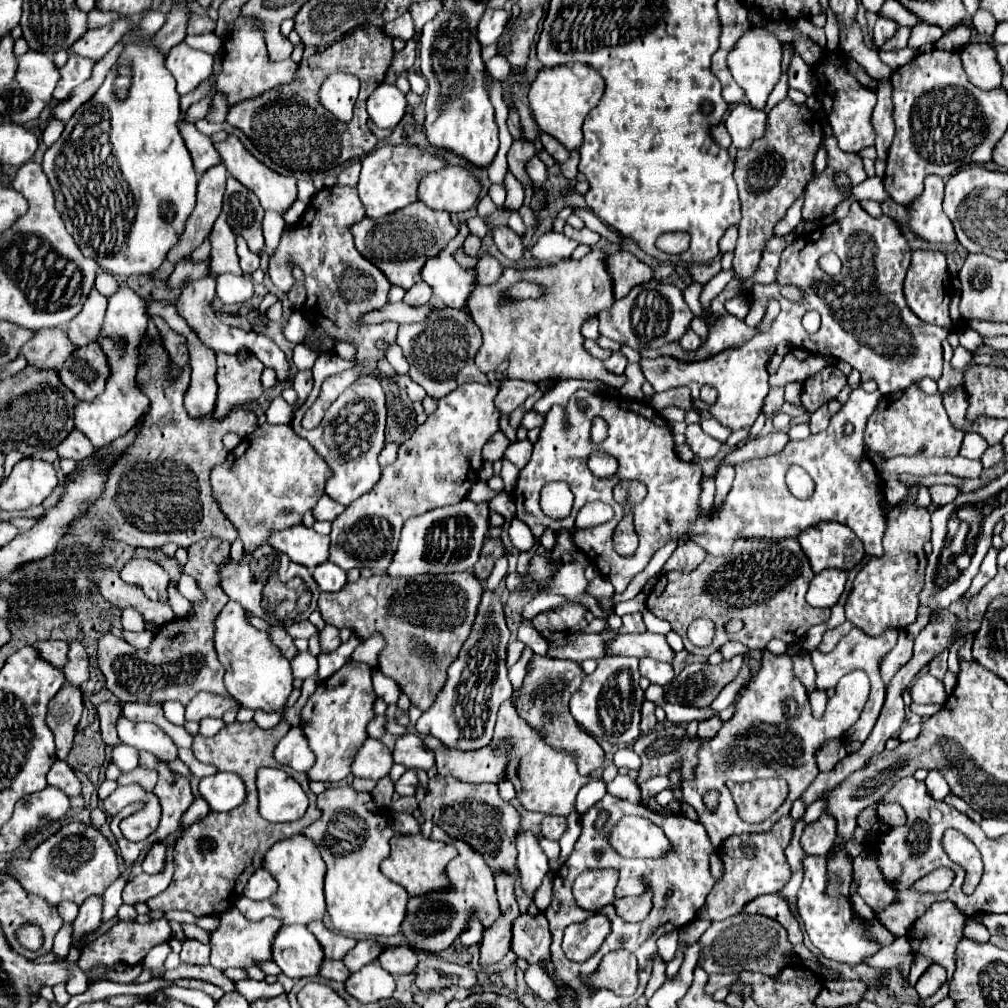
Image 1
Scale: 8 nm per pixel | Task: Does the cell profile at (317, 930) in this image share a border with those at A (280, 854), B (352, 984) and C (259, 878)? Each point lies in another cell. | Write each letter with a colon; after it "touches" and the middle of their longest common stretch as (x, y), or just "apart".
A: touches (314, 920)
B: apart
C: apart

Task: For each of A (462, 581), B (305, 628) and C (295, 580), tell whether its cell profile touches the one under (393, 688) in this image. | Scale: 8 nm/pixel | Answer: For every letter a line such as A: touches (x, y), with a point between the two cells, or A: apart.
A: touches (391, 678)
B: apart
C: apart

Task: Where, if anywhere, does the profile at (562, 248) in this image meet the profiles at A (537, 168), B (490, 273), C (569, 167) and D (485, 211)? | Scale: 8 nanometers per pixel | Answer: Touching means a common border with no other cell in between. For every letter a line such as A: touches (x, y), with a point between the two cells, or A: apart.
A: apart
B: apart
C: apart
D: apart

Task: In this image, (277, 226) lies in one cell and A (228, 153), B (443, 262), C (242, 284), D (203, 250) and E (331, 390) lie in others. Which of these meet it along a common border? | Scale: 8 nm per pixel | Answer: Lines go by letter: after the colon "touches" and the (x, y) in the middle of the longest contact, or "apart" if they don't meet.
A: touches (275, 211)
B: apart
C: apart
D: apart
E: touches (279, 242)

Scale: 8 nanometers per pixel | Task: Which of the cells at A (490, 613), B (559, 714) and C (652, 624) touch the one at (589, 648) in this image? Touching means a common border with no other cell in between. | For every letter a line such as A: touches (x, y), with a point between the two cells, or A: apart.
A: apart
B: touches (564, 658)
C: apart

